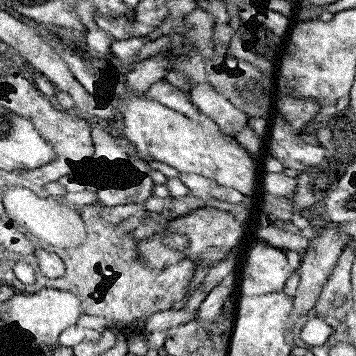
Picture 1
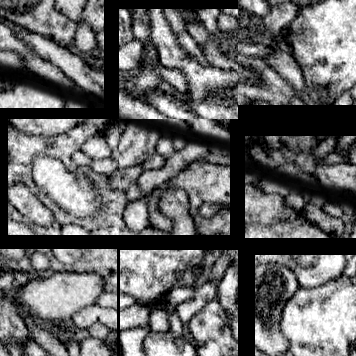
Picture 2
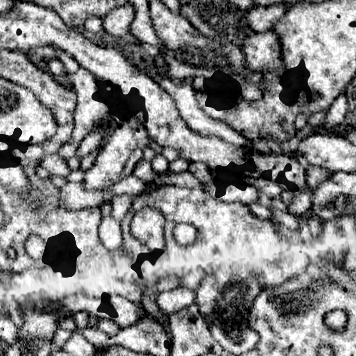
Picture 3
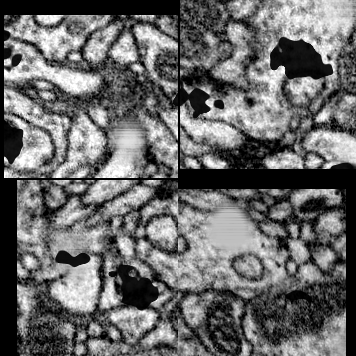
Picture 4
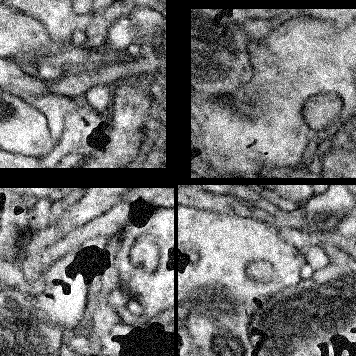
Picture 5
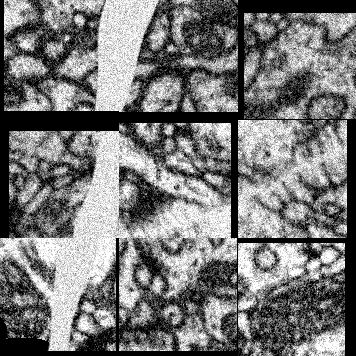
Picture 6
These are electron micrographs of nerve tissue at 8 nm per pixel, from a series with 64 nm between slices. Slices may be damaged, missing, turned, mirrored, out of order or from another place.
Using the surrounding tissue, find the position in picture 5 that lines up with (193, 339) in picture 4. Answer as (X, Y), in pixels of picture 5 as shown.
(198, 350)

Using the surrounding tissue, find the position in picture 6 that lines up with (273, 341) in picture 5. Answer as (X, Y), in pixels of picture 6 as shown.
(273, 332)

